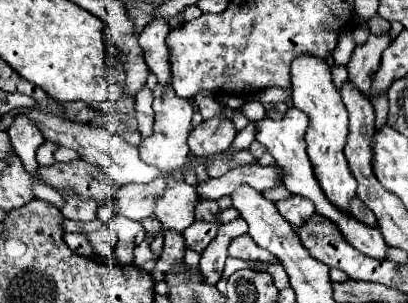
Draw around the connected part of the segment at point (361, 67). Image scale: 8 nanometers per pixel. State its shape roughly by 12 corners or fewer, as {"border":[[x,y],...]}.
{"border":[[391,31],[355,45],[349,81],[363,93],[379,69]]}

